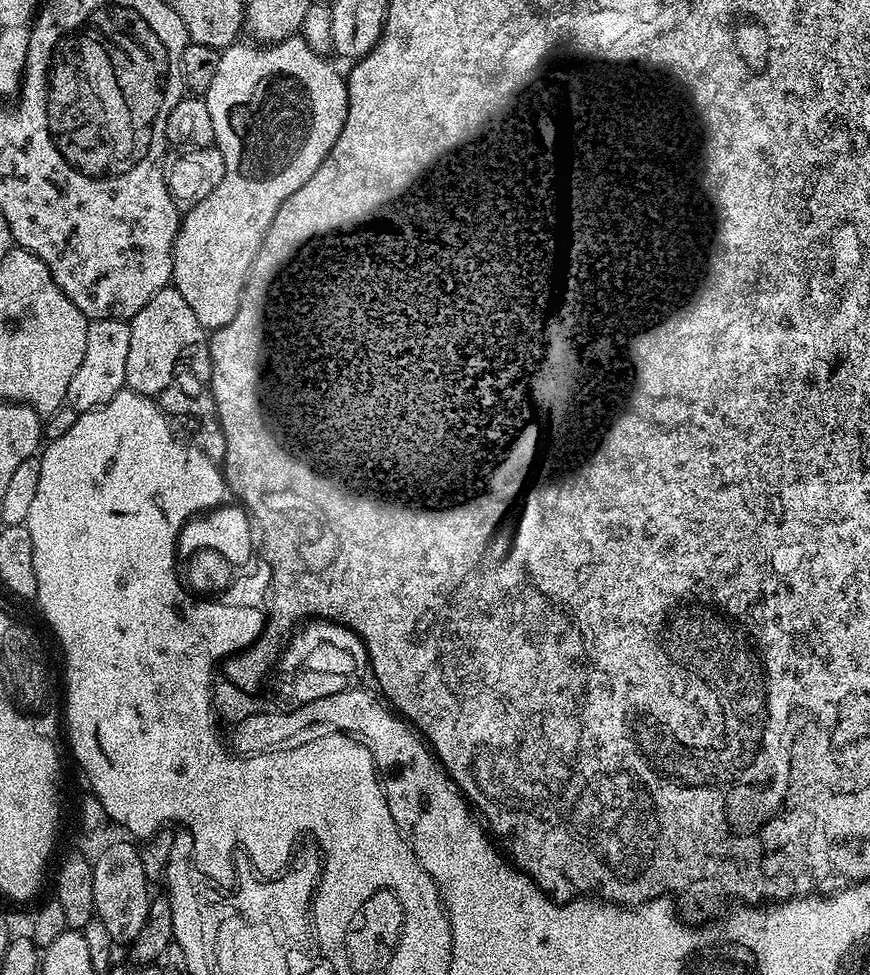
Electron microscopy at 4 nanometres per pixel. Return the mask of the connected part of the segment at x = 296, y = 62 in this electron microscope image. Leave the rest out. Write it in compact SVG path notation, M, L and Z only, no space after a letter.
M297 34L285 40L280 40L277 44L265 44L263 46L256 42L247 43L237 42L220 52L218 70L214 73L214 79L210 82L208 91L203 93L202 96L210 110L210 118L214 118L217 125L222 126L222 140L224 136L224 144L222 143L224 181L210 194L206 194L206 198L202 198L197 204L191 205L183 213L180 221L180 233L176 235L176 245L172 251L171 283L180 291L182 298L186 298L186 302L190 302L190 310L194 310L198 322L206 330L215 330L226 326L232 321L234 314L238 314L240 296L244 292L248 272L252 269L254 258L270 230L270 222L274 222L274 214L278 214L282 202L286 202L286 198L290 198L290 194L294 194L294 190L306 186L306 182L310 182L310 178L314 178L314 170L318 170L318 166L322 166L326 154L330 154L334 142L338 142L338 134L342 134L342 126L346 122L346 114L348 113L348 85L345 77L341 73L339 76L336 73L335 66L327 64L324 61L327 59L321 53L315 52L305 42L303 35Z

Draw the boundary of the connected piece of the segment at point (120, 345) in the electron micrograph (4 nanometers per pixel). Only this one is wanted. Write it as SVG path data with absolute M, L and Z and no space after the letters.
M102 318L89 323L86 330L86 354L82 358L82 366L74 370L74 378L70 378L70 390L66 401L67 407L73 408L77 414L89 412L114 398L114 394L125 391L126 358L130 351L130 323L118 318Z

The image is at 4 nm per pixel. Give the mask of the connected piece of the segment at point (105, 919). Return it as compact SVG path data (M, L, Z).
M123 839L106 845L101 850L100 857L91 861L94 882L93 906L95 908L95 915L106 926L106 930L110 933L110 938L117 945L124 944L124 946L128 946L131 945L134 938L138 938L138 930L142 930L142 926L146 926L150 891L148 892L148 872L144 869L144 860L140 857L139 850L132 845L135 843L131 839Z

